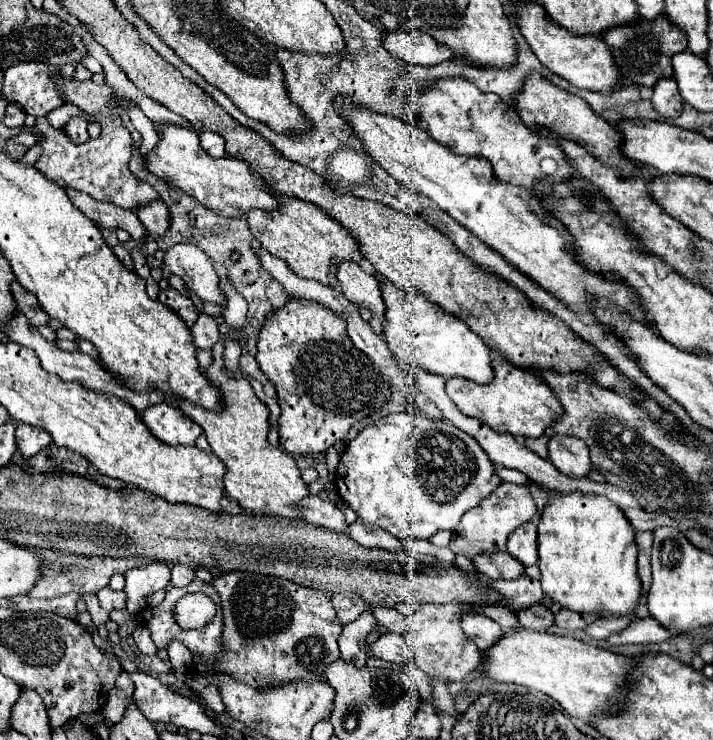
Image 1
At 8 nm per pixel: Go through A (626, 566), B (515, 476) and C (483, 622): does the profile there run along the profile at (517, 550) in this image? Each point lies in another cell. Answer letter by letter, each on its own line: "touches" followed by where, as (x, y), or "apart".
A: touches (537, 545)
B: apart
C: apart

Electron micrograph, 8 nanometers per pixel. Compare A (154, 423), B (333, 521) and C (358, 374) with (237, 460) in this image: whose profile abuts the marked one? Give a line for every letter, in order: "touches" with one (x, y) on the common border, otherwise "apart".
A: touches (188, 416)
B: touches (299, 506)
C: touches (286, 451)

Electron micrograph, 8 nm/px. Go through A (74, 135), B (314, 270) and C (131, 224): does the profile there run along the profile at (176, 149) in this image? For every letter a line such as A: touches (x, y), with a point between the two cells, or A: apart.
A: apart
B: touches (265, 210)
C: apart

